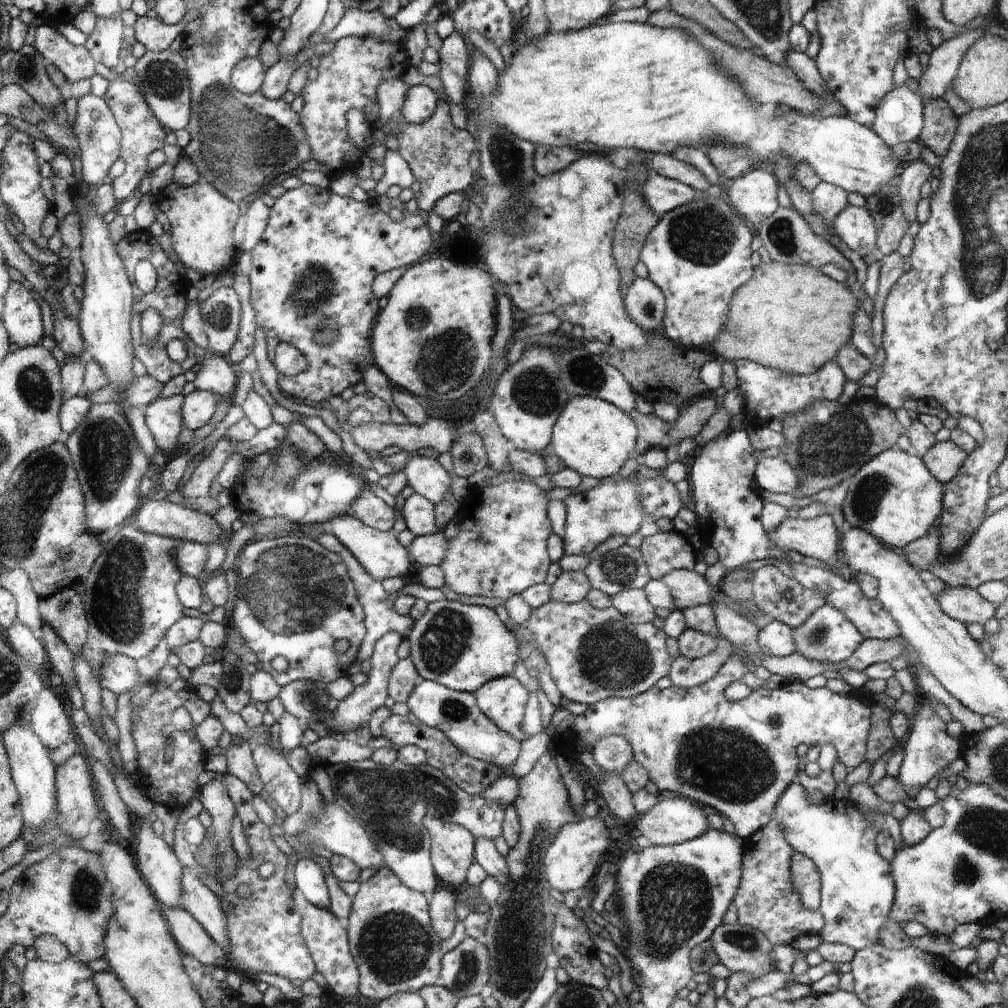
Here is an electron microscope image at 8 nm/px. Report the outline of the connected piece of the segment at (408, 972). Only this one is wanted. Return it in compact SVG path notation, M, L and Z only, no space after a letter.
M386 866L360 883L352 902L353 910L345 925L350 935L351 953L359 967L359 993L374 1002L380 1002L400 992L418 993L424 986L439 984L444 954L456 948L467 937L465 926L460 920L456 923L456 934L452 934L452 938L439 938L431 924L431 916L428 916L428 900L424 898L424 894L412 890L411 887L406 888L403 880Z

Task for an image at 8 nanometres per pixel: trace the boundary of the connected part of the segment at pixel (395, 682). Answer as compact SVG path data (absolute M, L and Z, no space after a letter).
M411 658L399 659L388 678L388 692L394 702L407 702L412 689L422 681Z

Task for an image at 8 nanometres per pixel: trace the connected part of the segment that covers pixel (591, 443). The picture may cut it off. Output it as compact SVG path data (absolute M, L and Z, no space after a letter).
M572 396L567 402L567 408L556 421L551 443L554 448L553 453L564 462L566 467L578 472L580 476L592 476L600 481L618 474L622 464L628 460L630 450L636 446L636 439L637 426L628 413L601 398Z

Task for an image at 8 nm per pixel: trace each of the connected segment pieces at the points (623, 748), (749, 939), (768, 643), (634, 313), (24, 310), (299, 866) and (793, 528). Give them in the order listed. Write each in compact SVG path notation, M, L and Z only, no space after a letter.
M607 735L592 746L592 756L602 772L614 772L622 776L626 764L633 760L630 742L620 735Z
M722 924L712 932L708 942L722 963L732 973L748 973L761 977L776 969L773 946L755 928Z
M772 621L759 630L758 642L766 656L784 658L796 651L794 629L780 621Z
M636 277L623 296L623 305L632 322L643 331L662 331L665 315L664 293L650 278Z
M14 282L5 301L6 308L2 317L11 334L11 341L22 348L40 345L46 338L46 326L42 306L32 296L30 287Z
M310 857L300 858L295 864L295 883L312 906L319 906L322 910L331 912L326 878L318 862Z
M831 513L814 520L786 517L774 532L768 534L770 542L785 553L794 550L823 563L836 556L838 537Z

